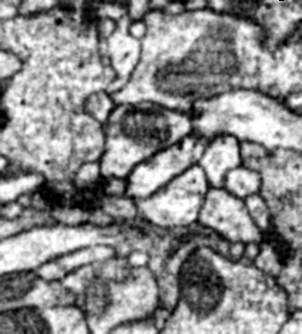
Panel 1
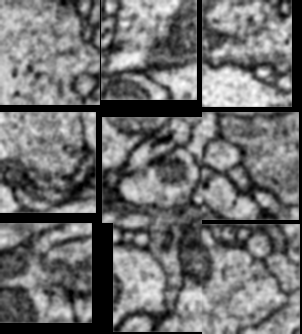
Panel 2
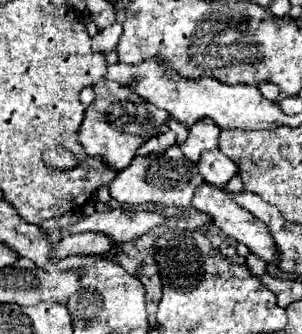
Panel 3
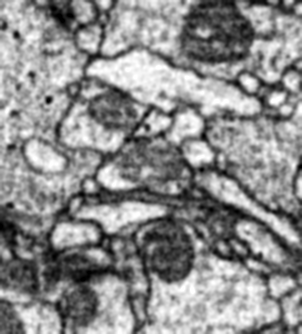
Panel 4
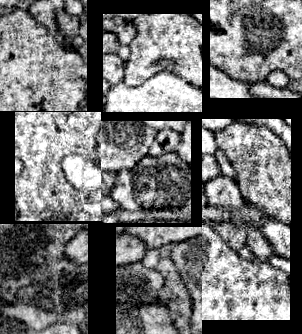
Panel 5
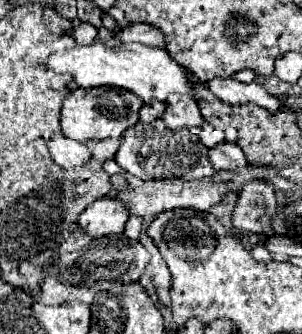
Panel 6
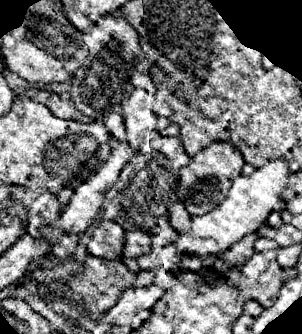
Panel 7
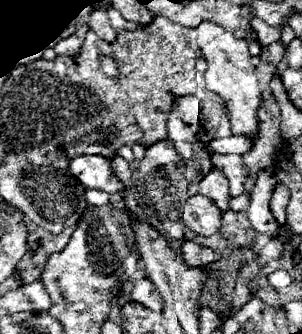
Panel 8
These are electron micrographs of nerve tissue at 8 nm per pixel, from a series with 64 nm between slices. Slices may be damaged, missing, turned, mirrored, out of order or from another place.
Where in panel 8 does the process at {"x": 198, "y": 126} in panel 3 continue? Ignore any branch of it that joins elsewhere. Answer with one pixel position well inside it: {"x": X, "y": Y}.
{"x": 232, "y": 167}

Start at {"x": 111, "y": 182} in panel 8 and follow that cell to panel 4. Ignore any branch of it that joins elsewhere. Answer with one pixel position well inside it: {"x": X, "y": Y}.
{"x": 66, "y": 235}

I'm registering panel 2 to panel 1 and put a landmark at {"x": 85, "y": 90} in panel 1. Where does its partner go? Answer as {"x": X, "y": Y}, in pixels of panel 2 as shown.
{"x": 67, "y": 71}

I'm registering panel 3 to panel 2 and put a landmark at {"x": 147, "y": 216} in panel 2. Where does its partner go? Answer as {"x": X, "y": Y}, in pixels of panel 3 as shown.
{"x": 142, "y": 220}

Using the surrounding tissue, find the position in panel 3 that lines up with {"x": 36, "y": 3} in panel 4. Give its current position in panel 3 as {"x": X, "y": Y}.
{"x": 53, "y": 6}

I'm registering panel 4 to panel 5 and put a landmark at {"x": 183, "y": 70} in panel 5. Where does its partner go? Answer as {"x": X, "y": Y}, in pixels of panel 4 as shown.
{"x": 159, "y": 42}

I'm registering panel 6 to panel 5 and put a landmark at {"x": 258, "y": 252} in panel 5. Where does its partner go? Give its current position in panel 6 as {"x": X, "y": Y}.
{"x": 268, "y": 247}

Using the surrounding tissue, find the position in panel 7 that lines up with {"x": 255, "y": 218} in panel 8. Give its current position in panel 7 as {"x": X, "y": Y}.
{"x": 129, "y": 294}

